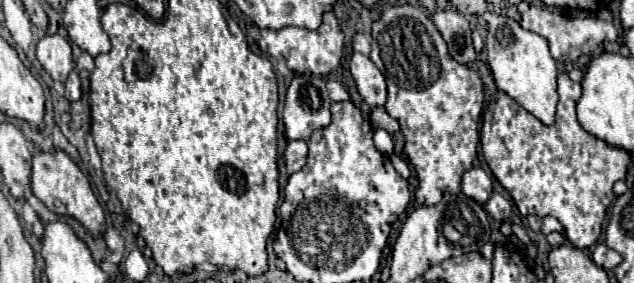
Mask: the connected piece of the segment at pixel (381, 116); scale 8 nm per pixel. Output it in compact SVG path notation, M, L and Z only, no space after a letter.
M383 106L373 108L373 112L371 112L371 124L373 124L373 128L383 128L383 130L387 130L389 134L395 134L395 132L399 130L397 120L393 120L393 118L385 112Z

